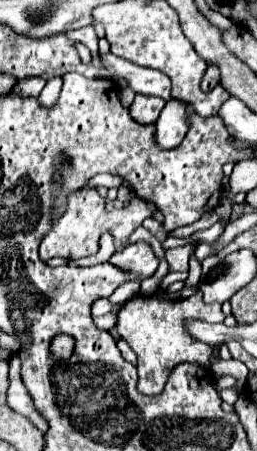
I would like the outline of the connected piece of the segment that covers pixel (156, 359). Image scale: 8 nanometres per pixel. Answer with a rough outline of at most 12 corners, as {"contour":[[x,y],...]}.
{"contour":[[200,291],[137,295],[117,331],[137,355],[137,389],[159,395],[177,363],[211,367],[213,349],[183,319],[223,321]]}

